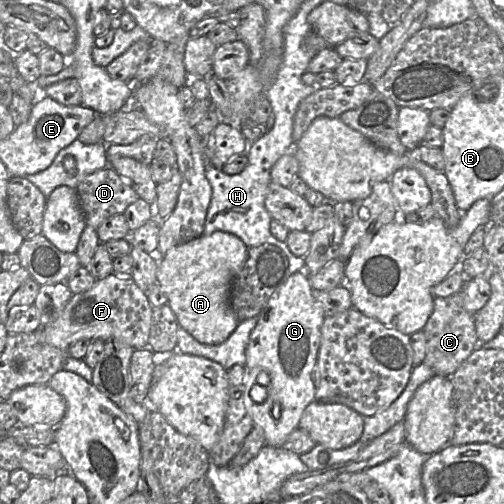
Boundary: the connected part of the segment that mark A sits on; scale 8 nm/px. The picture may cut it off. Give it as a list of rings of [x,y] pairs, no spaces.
[[[215,231],[168,250],[158,259],[157,284],[167,296],[179,326],[198,342],[219,345],[235,331],[239,321],[230,306],[231,286],[243,268],[248,247],[237,236]]]

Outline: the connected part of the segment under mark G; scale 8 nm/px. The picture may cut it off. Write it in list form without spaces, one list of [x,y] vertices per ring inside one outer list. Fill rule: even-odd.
[[[306,271],[291,274],[258,316],[246,348],[244,400],[254,427],[263,431],[267,445],[281,448],[287,437],[298,428],[305,408],[316,400],[312,372],[325,318],[323,309],[313,296]],[[261,372],[269,376],[267,397],[264,402],[255,403],[249,393]]]

